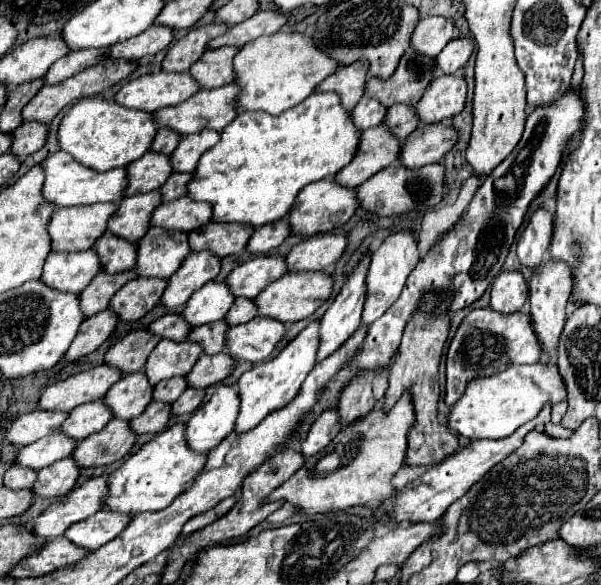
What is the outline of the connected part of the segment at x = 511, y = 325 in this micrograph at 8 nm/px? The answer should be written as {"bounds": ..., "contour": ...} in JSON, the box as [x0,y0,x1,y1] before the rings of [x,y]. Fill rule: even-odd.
{"bounds":[446,308,542,406],"contour":[[[492,308],[472,310],[458,326],[446,354],[446,404],[454,406],[468,382],[474,378],[486,378],[514,364],[534,364],[540,362],[542,344],[534,332],[532,318],[524,312],[502,314]]]}

